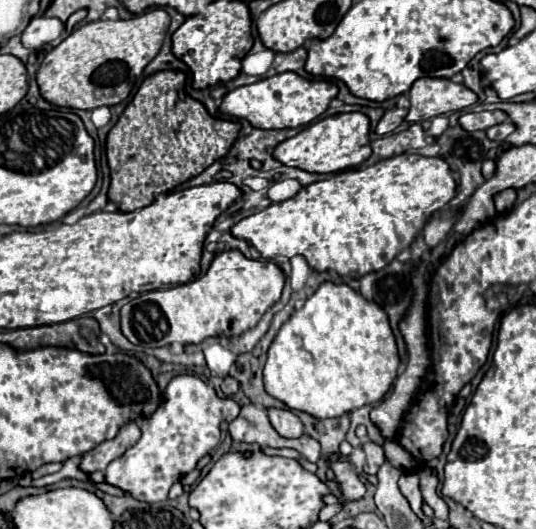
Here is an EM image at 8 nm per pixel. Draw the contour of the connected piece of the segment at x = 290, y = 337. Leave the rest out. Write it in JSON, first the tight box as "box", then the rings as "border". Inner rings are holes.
{"box":[263,281,399,419],"border":[[[325,281],[319,289],[297,309],[279,329],[277,337],[267,351],[263,381],[269,395],[283,401],[289,409],[305,411],[317,419],[341,417],[357,407],[377,403],[391,389],[399,367],[395,335],[389,327],[389,317],[383,307],[367,301],[349,285]]]}

